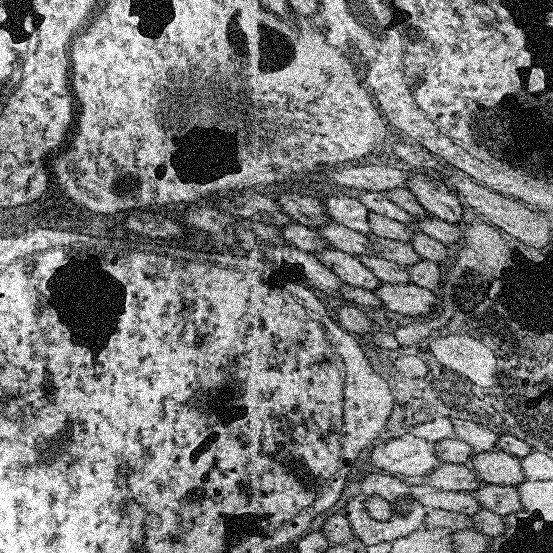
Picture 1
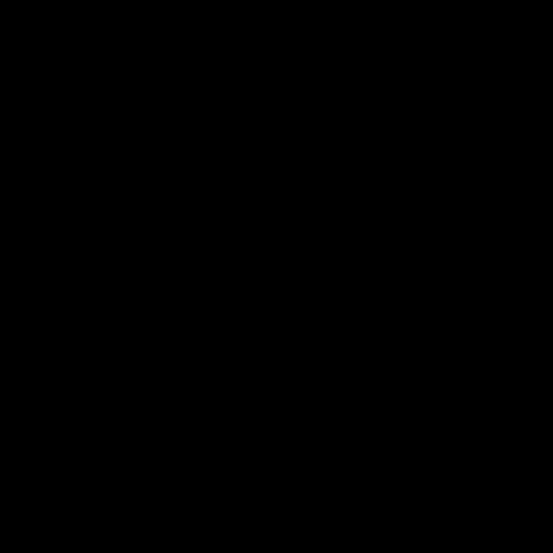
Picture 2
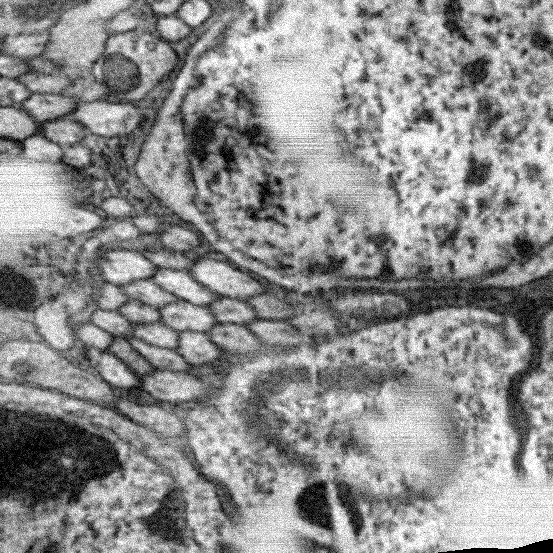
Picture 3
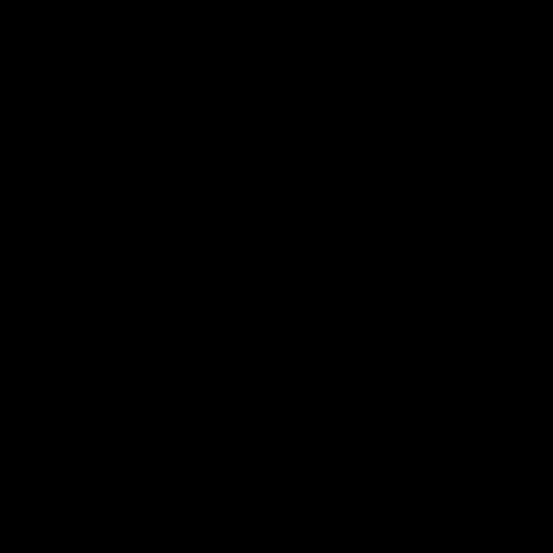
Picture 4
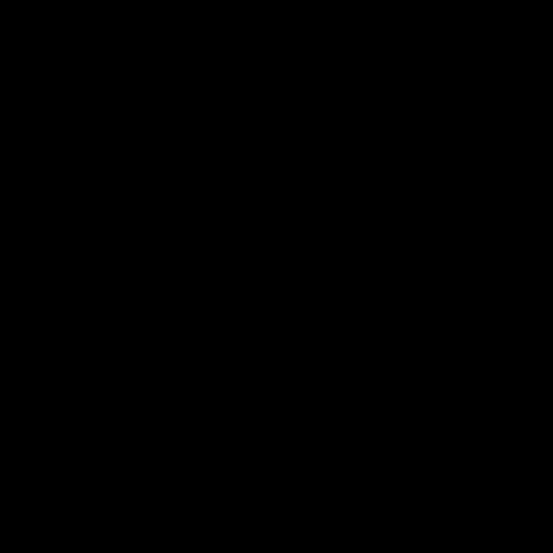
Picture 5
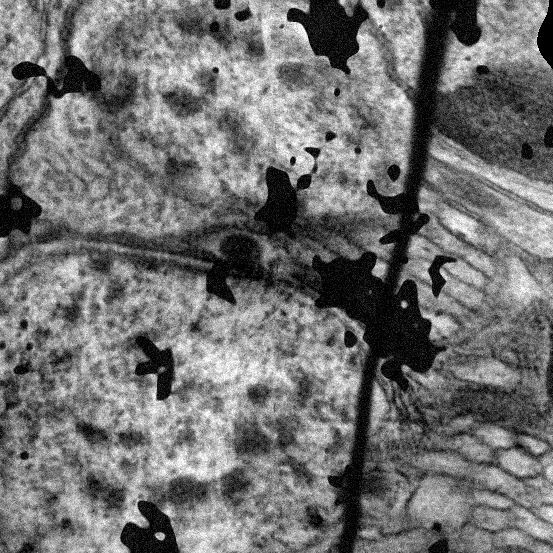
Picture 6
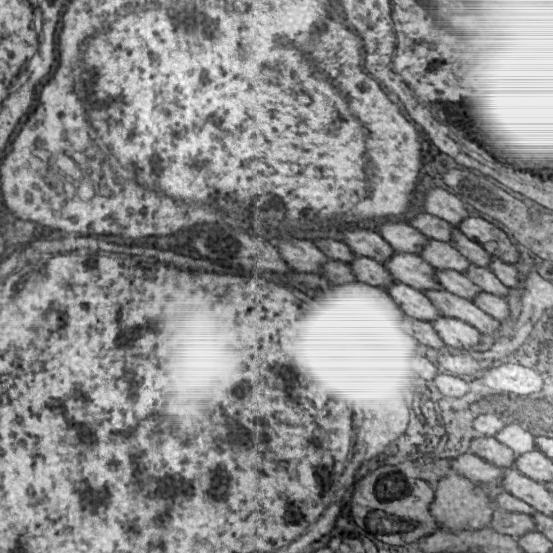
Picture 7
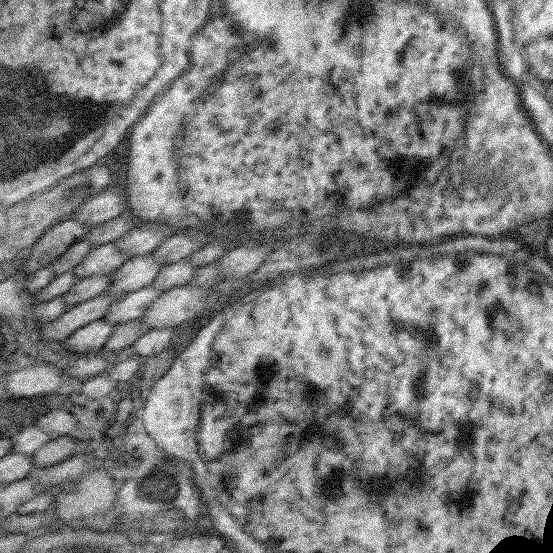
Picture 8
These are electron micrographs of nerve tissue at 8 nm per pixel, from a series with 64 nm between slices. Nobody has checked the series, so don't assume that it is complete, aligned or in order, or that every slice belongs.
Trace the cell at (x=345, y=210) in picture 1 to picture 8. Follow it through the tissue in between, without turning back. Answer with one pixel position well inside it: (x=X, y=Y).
(x=137, y=243)

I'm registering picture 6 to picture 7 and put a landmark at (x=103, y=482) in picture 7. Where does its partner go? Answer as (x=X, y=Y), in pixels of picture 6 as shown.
(x=114, y=485)

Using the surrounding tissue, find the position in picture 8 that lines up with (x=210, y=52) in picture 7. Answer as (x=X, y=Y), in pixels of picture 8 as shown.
(x=342, y=52)

